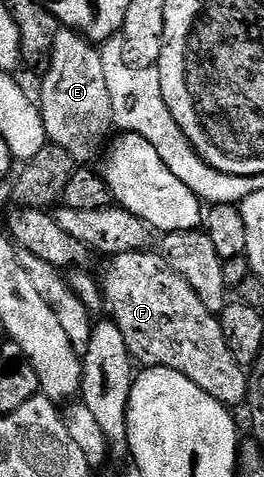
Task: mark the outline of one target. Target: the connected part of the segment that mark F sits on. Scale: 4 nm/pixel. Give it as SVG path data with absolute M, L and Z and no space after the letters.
M138 249L132 253L122 253L108 260L107 270L101 277L106 312L110 320L121 329L125 337L125 345L132 358L143 367L165 367L173 371L181 371L185 379L197 383L201 391L213 395L222 405L228 407L242 406L247 399L248 370L233 359L233 351L229 351L229 343L225 343L225 335L221 331L218 316L197 299L197 291L167 266L162 252L151 253L147 249Z

